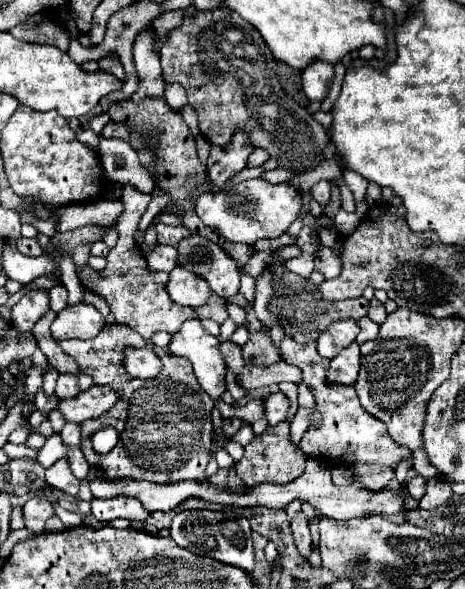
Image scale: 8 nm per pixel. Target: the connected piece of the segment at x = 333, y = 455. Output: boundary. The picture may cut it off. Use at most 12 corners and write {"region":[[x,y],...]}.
{"region":[[270,319],[282,361],[300,367],[322,413],[308,457],[360,465],[412,463],[354,387],[326,381],[316,343],[298,345]]}

